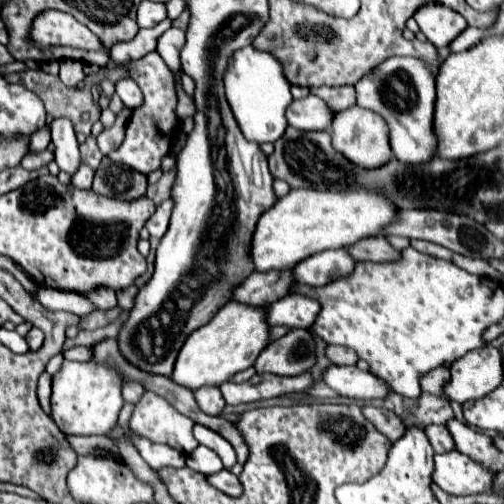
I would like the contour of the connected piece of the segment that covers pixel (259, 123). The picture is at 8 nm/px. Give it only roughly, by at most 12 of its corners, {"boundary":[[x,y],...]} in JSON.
{"boundary":[[247,45],[225,97],[249,141],[275,143],[293,101],[281,61]]}

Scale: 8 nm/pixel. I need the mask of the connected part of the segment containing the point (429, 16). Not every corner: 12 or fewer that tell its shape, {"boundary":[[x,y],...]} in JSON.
{"boundary":[[439,3],[413,19],[435,47],[447,47],[467,27],[461,13]]}

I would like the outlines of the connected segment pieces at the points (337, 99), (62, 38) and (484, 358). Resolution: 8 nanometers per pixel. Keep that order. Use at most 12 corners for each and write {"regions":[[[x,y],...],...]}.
{"regions":[[[319,87],[311,93],[333,113],[355,105],[355,87]],[[41,11],[31,23],[35,47],[57,45],[101,51],[73,15]],[[485,345],[451,363],[443,395],[481,399],[501,383],[501,351]]]}

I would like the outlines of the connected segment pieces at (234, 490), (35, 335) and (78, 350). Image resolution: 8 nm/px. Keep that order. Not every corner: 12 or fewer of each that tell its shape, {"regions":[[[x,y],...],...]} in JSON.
{"regions":[[[229,469],[209,475],[209,483],[231,497],[243,493]],[[33,327],[27,333],[27,343],[31,351],[41,349],[43,331]],[[71,347],[63,351],[69,361],[89,361],[89,347]]]}

